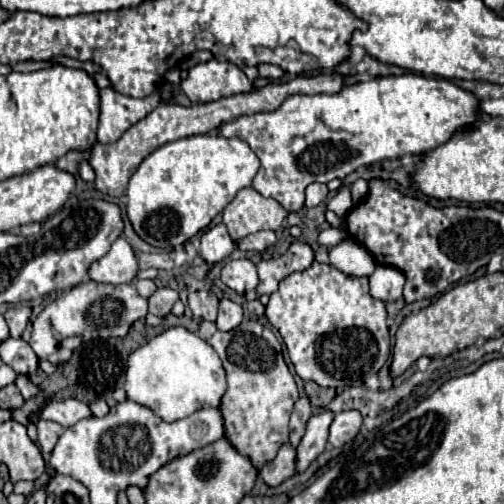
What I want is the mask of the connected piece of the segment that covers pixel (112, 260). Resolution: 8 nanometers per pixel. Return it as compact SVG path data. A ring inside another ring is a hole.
M119 237L117 241L113 241L109 253L89 267L89 277L99 283L119 285L119 283L131 283L137 271L139 271L137 257L131 245L123 237Z

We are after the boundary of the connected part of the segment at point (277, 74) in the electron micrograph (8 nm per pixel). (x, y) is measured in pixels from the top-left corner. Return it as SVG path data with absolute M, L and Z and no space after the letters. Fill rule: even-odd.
M257 65L257 71L259 71L259 77L267 77L267 79L281 79L283 77L283 71L275 65Z

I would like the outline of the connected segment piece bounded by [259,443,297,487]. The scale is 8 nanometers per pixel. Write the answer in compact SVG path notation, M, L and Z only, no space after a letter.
M285 443L279 449L277 457L261 467L259 475L271 487L275 487L275 485L283 483L285 479L297 475L297 471L295 471L295 447L291 443Z

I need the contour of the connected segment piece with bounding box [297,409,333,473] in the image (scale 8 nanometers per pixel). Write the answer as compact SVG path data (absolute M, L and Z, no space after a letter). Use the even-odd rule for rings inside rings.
M327 409L309 419L307 431L297 447L297 471L299 473L303 473L309 467L309 463L315 461L325 451L331 421L333 421L333 413Z

